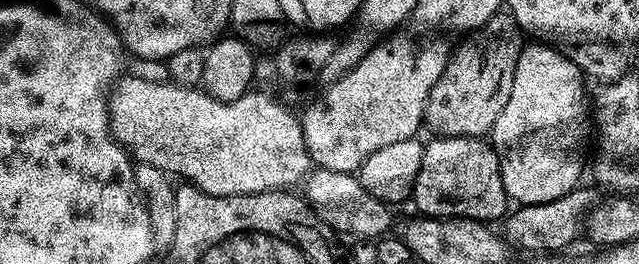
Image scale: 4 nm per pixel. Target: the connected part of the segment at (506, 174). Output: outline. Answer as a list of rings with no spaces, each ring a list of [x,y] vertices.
[[[539,42],[521,47],[510,98],[506,98],[506,106],[502,106],[502,114],[498,114],[490,133],[502,170],[502,186],[517,205],[554,202],[554,198],[562,198],[581,183],[580,175],[586,172],[584,143],[590,140],[590,100],[584,97],[584,83],[586,77],[580,67],[556,48]]]

